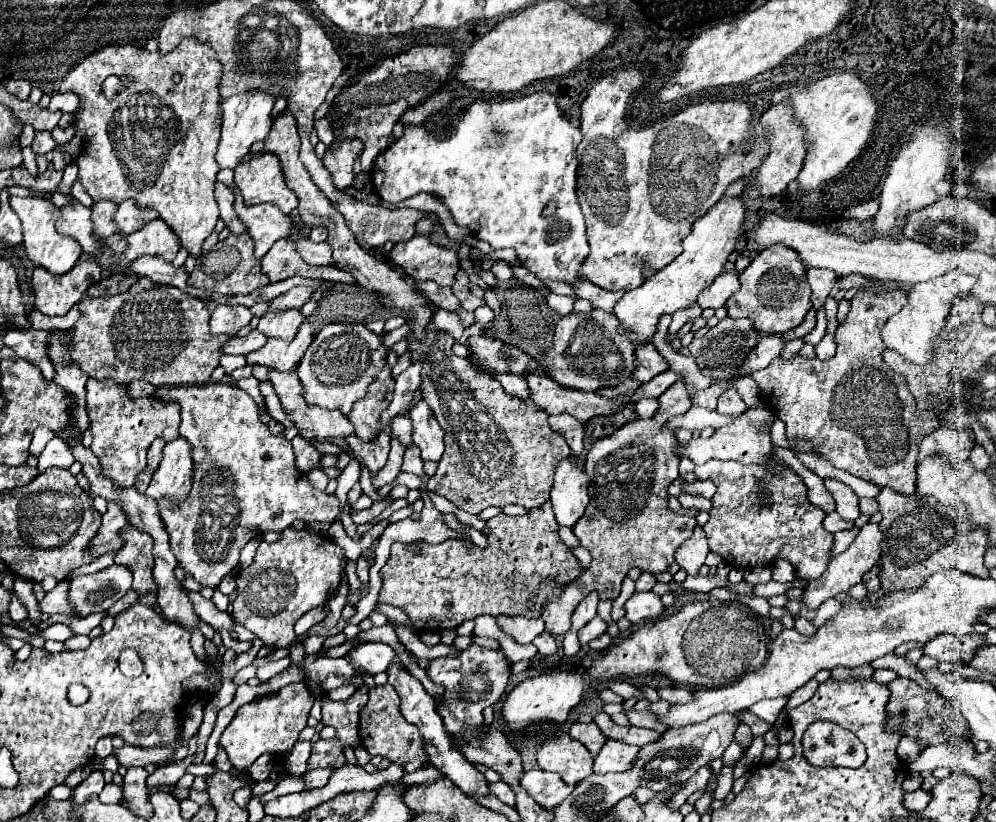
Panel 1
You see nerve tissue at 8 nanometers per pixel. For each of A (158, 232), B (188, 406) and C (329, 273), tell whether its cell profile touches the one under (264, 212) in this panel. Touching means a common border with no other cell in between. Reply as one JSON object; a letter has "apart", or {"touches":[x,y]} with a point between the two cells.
{"A":"apart","B":"apart","C":{"touches":[273,244]}}

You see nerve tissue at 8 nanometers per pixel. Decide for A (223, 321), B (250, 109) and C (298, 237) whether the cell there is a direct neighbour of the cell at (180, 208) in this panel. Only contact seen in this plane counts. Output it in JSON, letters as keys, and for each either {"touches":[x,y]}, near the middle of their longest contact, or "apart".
{"A":"apart","B":{"touches":[219,135]},"C":"apart"}

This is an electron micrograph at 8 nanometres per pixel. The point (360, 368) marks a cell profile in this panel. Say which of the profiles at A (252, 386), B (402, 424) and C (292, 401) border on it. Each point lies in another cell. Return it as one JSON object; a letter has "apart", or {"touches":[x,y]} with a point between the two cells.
{"A":"apart","B":"apart","C":{"touches":[315,405]}}

